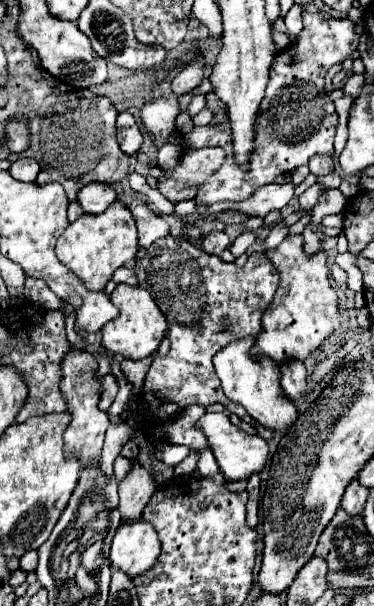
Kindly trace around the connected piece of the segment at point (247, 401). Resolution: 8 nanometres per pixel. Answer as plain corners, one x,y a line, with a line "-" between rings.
254,338
236,340
214,356
216,374
222,380
222,390
232,402
242,404
246,412
262,426
272,428
274,432
286,430
292,424
292,420
296,420
298,410
292,404
292,400
284,396
284,390
280,388
280,368
272,360
266,360
264,356
252,356
250,354
252,344

